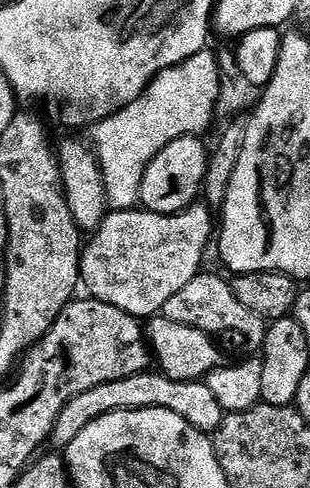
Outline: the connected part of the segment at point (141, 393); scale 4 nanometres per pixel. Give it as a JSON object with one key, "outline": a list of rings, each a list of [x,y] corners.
{"outline":[[[146,372],[127,376],[127,380],[111,380],[107,384],[99,384],[99,388],[91,388],[91,392],[83,392],[75,396],[59,412],[59,420],[55,420],[55,428],[51,435],[52,445],[64,448],[91,424],[91,420],[99,420],[99,416],[107,416],[116,410],[142,410],[143,408],[167,408],[175,412],[175,416],[183,416],[187,424],[191,424],[196,430],[202,430],[204,434],[212,436],[219,428],[219,424],[225,419],[226,411],[222,410],[219,400],[211,388],[207,388],[204,380],[199,382],[180,382],[171,380],[166,374],[160,372]]]}

